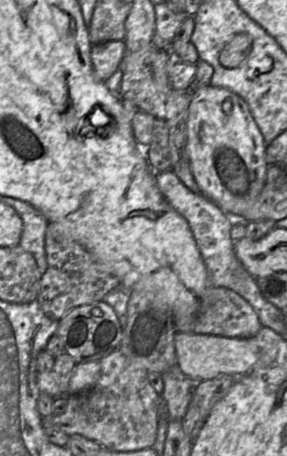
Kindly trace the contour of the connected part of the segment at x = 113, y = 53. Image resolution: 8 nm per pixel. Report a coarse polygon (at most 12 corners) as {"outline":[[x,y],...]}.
{"outline":[[124,40],[92,45],[95,76],[106,81],[120,67]]}

